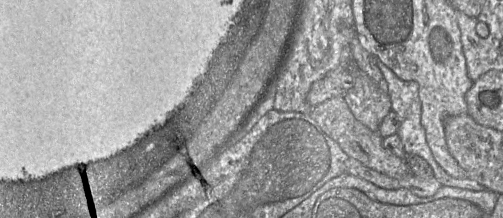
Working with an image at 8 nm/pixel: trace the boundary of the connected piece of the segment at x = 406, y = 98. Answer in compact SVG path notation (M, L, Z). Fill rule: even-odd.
M375 58L375 62L387 82L392 111L394 111L398 115L400 120L400 127L397 134L401 139L406 155L417 155L423 158L433 170L433 176L443 186L467 189L472 191L487 190L483 185L470 178L457 179L450 176L442 169L442 167L434 159L434 156L426 140L425 130L421 123L422 105L419 98L418 84L415 81L405 81L398 78L391 69L389 69L384 63L380 61L379 58Z

